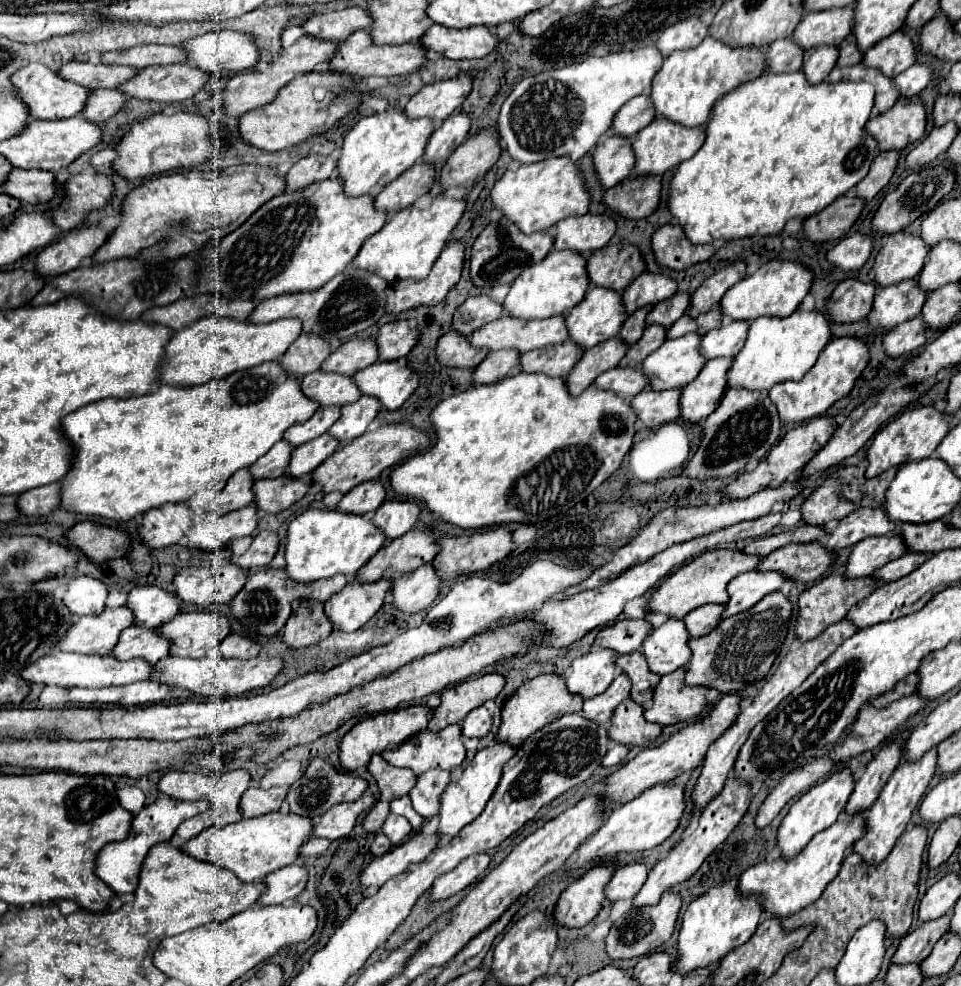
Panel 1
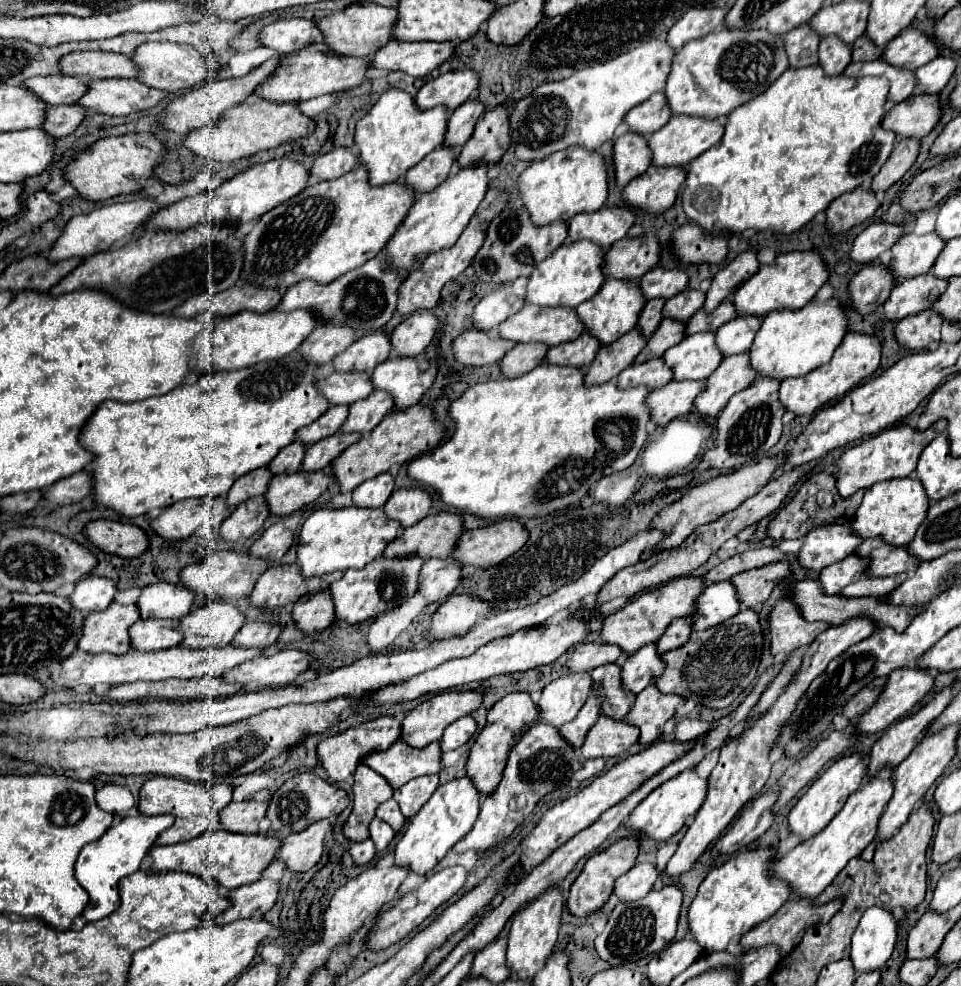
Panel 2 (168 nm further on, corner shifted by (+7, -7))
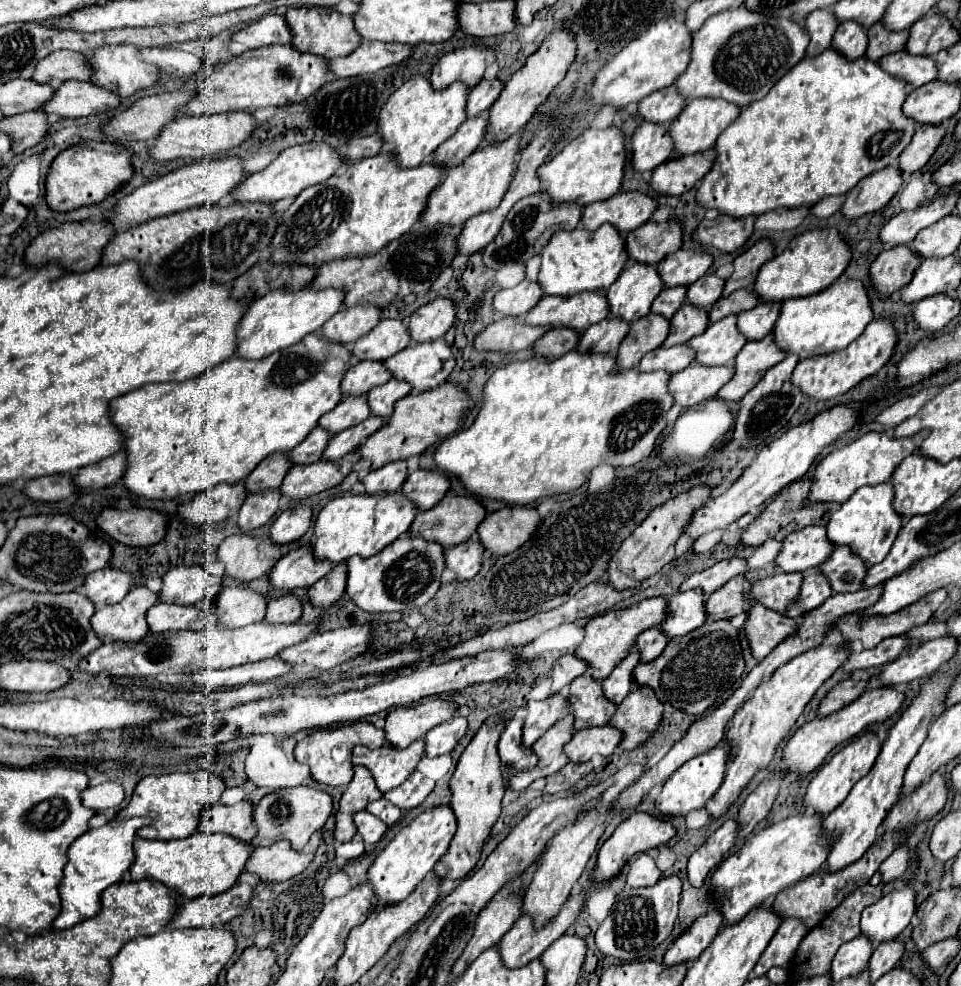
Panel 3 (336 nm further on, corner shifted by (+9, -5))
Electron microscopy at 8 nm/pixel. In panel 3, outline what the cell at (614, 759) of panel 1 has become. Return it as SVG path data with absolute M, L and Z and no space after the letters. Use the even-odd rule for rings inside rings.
M587 761L587 763L567 763L563 769L559 769L557 773L549 775L547 777L547 785L543 789L543 793L559 793L559 791L565 791L569 789L571 785L575 785L579 779L583 779L587 773L591 773L593 769L593 763Z

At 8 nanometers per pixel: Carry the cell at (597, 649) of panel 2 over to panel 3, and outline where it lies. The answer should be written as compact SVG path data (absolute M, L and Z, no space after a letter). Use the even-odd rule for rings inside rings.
M567 653L561 655L555 661L553 667L553 685L551 685L551 693L561 691L565 685L569 685L575 677L585 675L589 671L589 665L583 663L583 659L579 659L575 653Z

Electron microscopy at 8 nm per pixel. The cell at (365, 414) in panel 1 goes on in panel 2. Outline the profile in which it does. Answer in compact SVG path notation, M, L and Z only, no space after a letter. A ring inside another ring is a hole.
M373 391L369 397L355 401L349 405L349 417L341 431L357 431L361 435L367 435L373 431L381 419L395 407L393 397L387 391Z

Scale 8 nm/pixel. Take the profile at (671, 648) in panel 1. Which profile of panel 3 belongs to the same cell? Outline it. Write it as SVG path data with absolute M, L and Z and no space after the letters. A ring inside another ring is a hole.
M631 651L629 657L623 659L623 663L619 663L613 673L603 681L603 691L607 695L609 701L613 703L621 703L633 689L633 669L637 667L637 663L641 661L641 655L637 651Z

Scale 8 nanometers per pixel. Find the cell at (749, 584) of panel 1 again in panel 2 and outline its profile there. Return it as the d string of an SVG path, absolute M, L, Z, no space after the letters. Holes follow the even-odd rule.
M721 581L721 583L711 583L703 589L703 593L697 597L695 603L695 613L693 617L693 631L709 629L715 627L729 617L739 613L739 601L735 587L731 581Z

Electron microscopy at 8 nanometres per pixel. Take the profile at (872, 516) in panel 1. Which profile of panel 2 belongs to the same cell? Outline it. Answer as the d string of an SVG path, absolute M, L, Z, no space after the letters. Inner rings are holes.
M833 523L833 525L815 527L811 529L811 533L805 535L805 541L797 553L797 559L801 567L821 571L823 567L851 555L861 541L863 539L851 533L847 525Z

